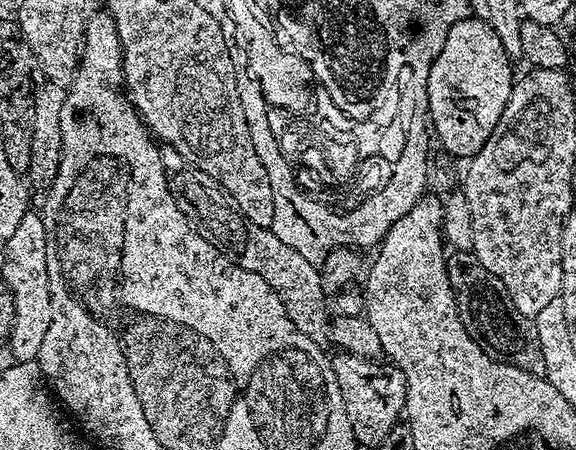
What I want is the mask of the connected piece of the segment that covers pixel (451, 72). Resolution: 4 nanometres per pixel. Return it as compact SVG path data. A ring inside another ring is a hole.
M469 18L459 20L446 34L446 42L434 58L426 83L428 102L426 111L432 115L432 124L436 127L436 136L440 144L452 156L471 158L486 146L488 136L498 126L498 118L502 118L502 110L506 110L506 102L512 93L514 62L503 49L502 41L494 32L487 19Z

